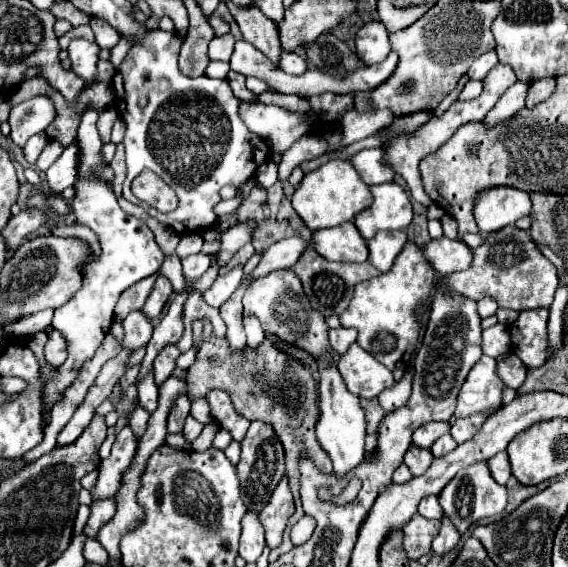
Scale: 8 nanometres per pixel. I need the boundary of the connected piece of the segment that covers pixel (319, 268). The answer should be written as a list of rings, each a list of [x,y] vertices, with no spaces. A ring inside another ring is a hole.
[[[312,246],[306,248],[306,252],[302,252],[302,256],[298,258],[298,264],[294,264],[294,274],[302,280],[302,286],[304,286],[304,294],[308,296],[310,304],[314,310],[318,310],[322,316],[328,316],[328,314],[340,314],[346,310],[350,298],[352,298],[352,292],[354,292],[354,286],[362,280],[368,280],[372,276],[378,276],[380,270],[376,270],[370,262],[362,262],[362,264],[342,264],[342,262],[328,262],[324,260]]]

